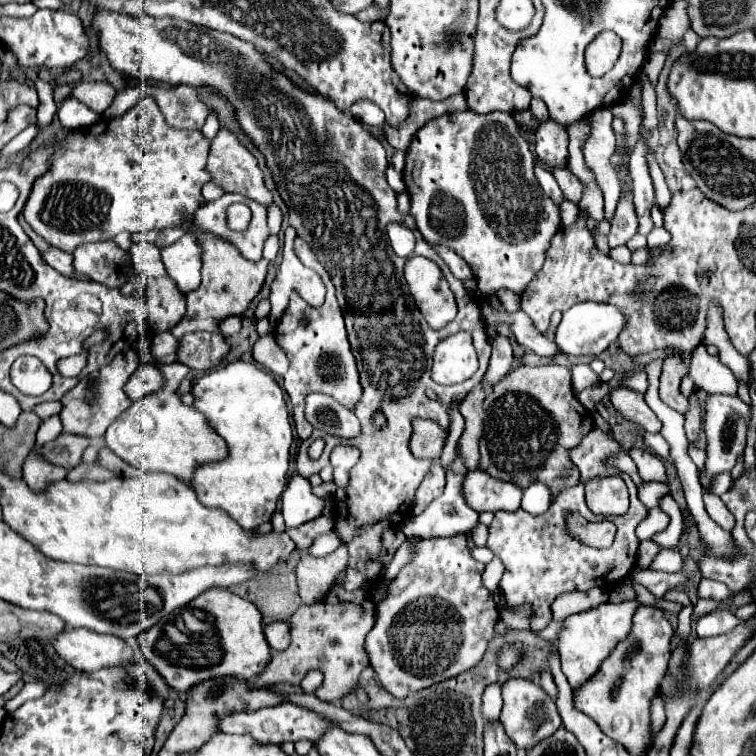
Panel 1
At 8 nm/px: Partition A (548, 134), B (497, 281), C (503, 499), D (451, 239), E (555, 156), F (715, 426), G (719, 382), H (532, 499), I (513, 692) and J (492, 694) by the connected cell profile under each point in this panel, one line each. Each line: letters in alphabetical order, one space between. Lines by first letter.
A E
B D
C
F
G
H
I
J

